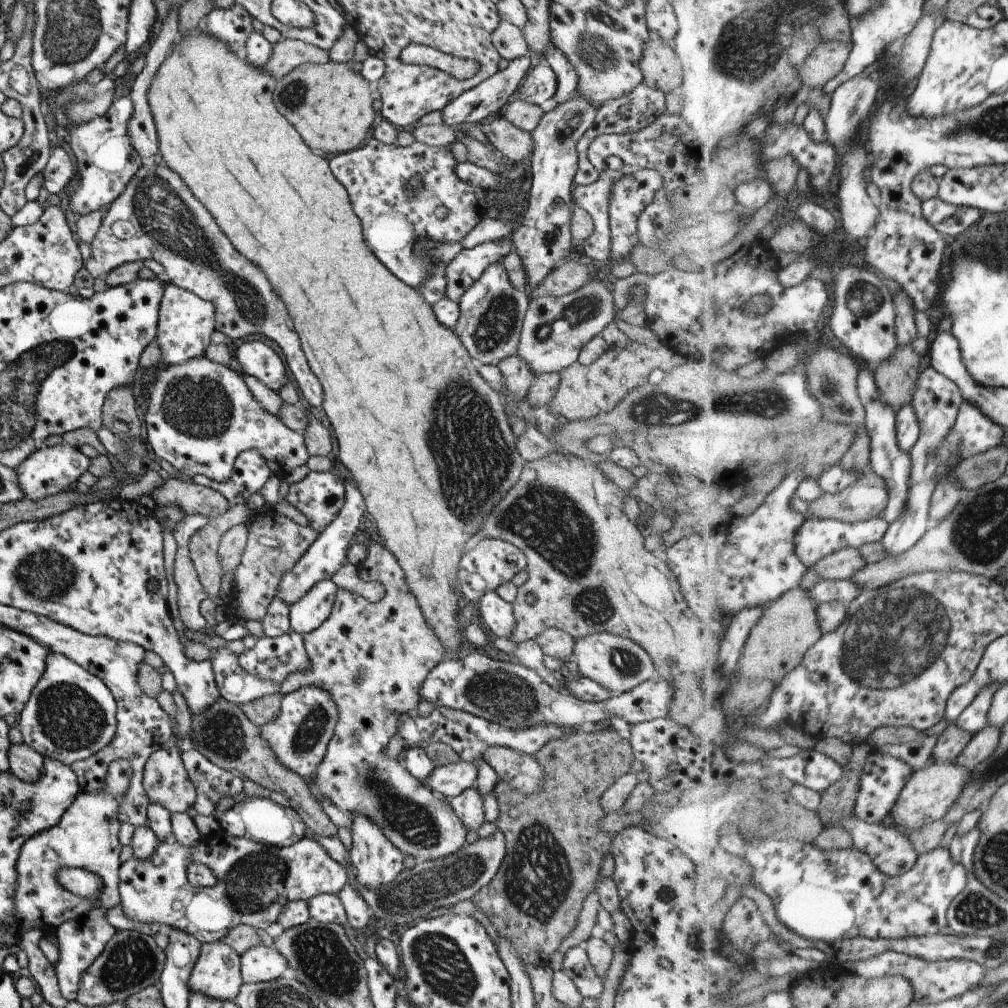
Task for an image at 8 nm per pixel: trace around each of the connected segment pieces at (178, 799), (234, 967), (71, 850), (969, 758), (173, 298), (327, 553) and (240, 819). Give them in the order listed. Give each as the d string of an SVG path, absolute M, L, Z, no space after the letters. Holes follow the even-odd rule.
M177 744L151 754L144 765L143 787L150 803L161 804L171 813L185 813L197 799Z
M204 943L189 976L189 992L233 1001L242 986L241 955L228 943Z
M118 759L108 766L104 786L96 792L80 792L66 809L60 822L52 828L42 830L31 836L21 846L16 863L16 886L14 893L15 925L9 930L20 940L22 933L42 927L44 931L55 930L71 918L86 914L90 909L103 907L105 910L118 906L119 868L122 844L119 841L121 827L118 811L120 799L128 792L131 783L131 766L128 761ZM74 867L87 870L100 877L103 889L97 899L79 897L72 894L58 872L60 869Z
M990 722L981 733L978 733L972 739L968 748L956 763L973 771L977 766L980 766L982 761L988 760L998 750L1002 735L1003 727Z
M168 282L165 286L159 317L157 322L156 338L161 346L162 358L152 367L142 369L143 392L148 390L157 379L157 374L168 365L179 365L190 359L200 358L205 355L207 346L211 343L210 335L215 331L216 305L212 301L204 300L197 294L184 290L174 283Z
M348 470L344 482L346 489L345 503L338 516L318 535L318 538L294 565L294 568L287 572L280 581L276 597L286 601L289 606L300 600L315 584L318 584L321 580L330 579L337 570L342 568L342 565L348 563L347 550L352 536L356 534L358 529L366 527L364 520L365 500L358 483Z
M246 798L226 811L218 822L228 835L250 839L253 844L275 846L277 849L296 844L307 836L304 819L292 807L283 807L272 799Z

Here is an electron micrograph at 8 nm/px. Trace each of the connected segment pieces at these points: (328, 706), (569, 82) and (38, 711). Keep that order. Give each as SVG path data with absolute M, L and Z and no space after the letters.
M300 687L281 697L281 709L277 717L271 723L259 727L259 733L276 755L278 762L299 774L310 785L335 733L338 711L333 698L325 690Z
M556 48L549 49L547 53L542 55L542 58L552 67L557 76L557 89L552 96L552 102L557 107L559 104L568 102L577 94L579 76L570 61L562 54L562 51Z
M49 650L44 674L18 715L16 725L23 742L29 747L43 757L71 765L112 742L117 729L116 709L114 695L101 678L84 670L62 653Z

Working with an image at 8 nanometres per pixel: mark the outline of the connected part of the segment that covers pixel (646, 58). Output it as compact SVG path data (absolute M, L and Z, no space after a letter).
M650 35L640 59L642 84L672 93L684 82L684 68L677 50L660 37Z

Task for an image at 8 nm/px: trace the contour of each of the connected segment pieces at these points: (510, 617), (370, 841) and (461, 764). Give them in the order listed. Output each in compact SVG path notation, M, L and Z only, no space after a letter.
M488 591L479 598L478 604L480 614L496 636L509 638L516 628L516 619L513 613L513 606L502 600L496 591Z
M356 813L351 820L352 848L349 856L356 880L365 887L374 888L392 882L404 870L405 855L383 833L369 816Z
M457 760L448 766L435 767L425 780L426 787L444 799L458 796L468 787L476 785L477 768L473 763Z

